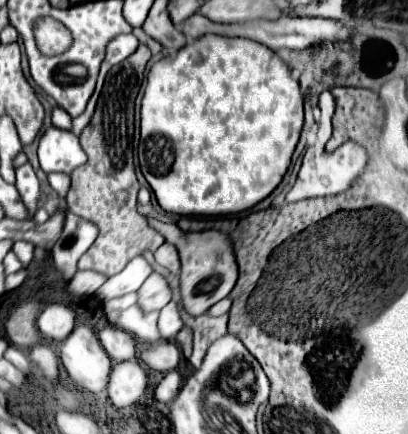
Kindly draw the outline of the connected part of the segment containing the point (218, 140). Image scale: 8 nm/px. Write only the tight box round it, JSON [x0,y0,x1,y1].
[140,35,304,215]

